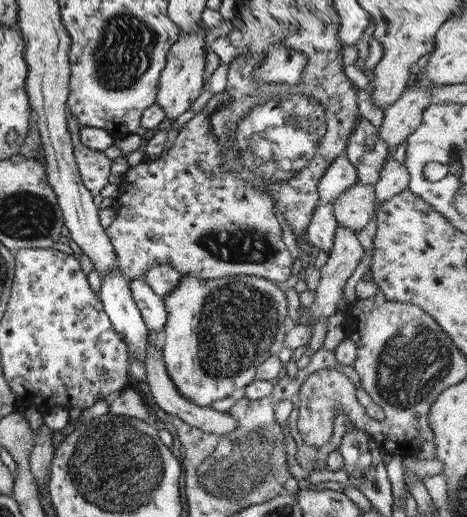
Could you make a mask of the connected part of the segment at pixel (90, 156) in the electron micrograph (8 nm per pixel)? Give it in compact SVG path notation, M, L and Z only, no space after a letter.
M70 113L67 115L67 131L73 148L74 161L78 169L81 185L85 187L92 196L95 196L101 188L108 184L109 166L111 161L103 152L95 152L85 148L79 142L79 124L77 118Z

